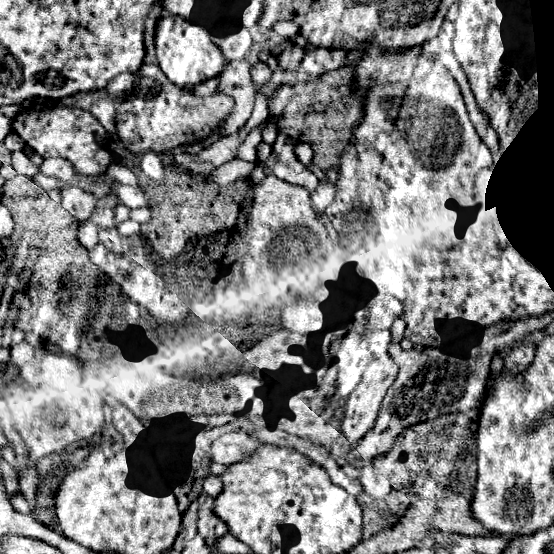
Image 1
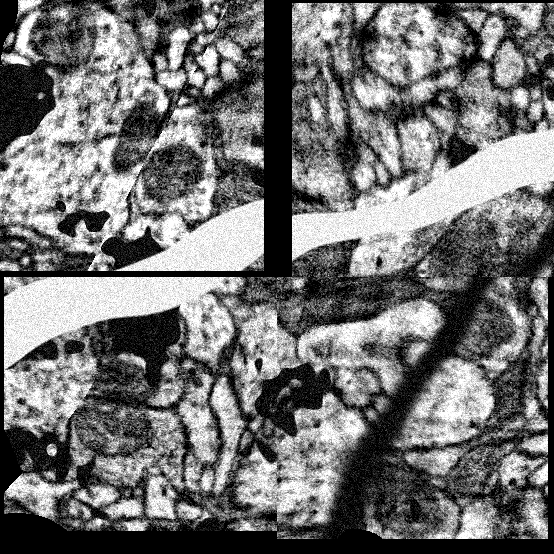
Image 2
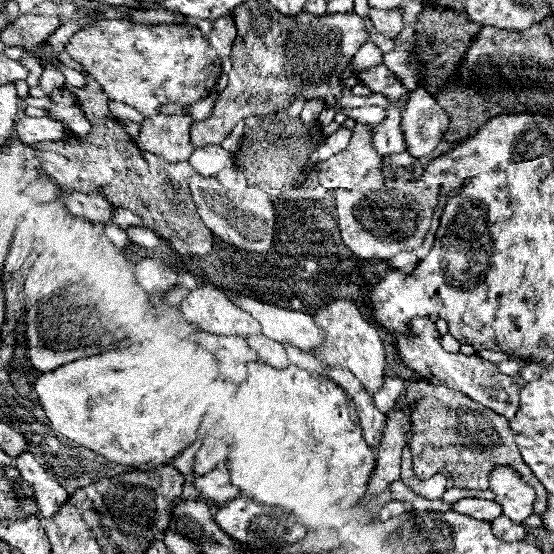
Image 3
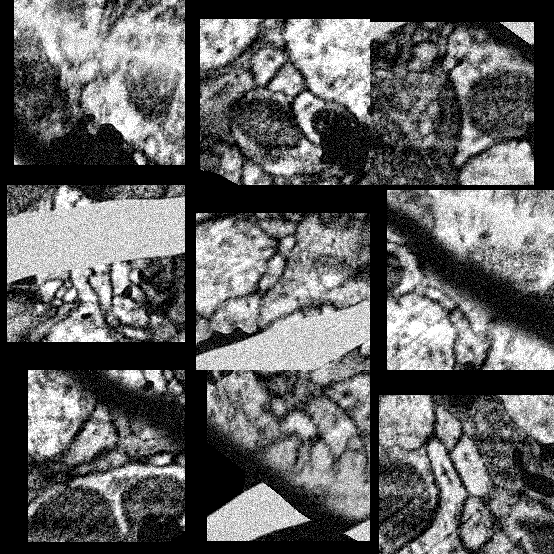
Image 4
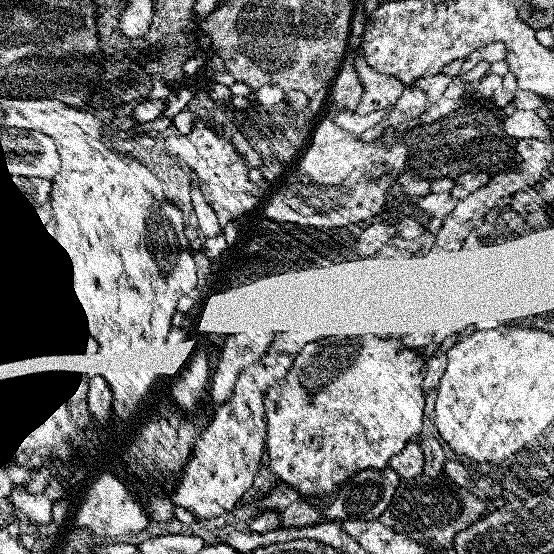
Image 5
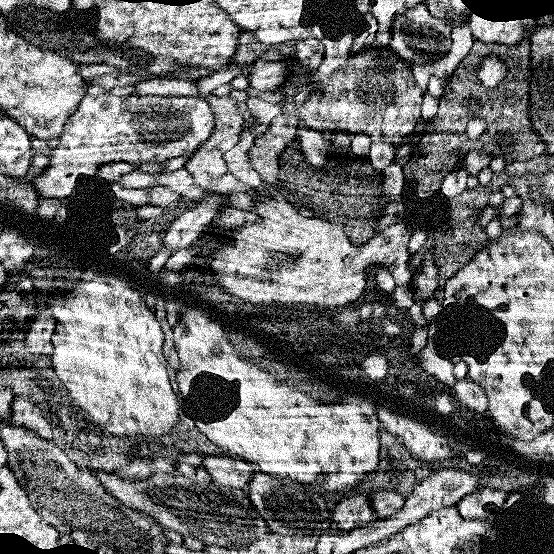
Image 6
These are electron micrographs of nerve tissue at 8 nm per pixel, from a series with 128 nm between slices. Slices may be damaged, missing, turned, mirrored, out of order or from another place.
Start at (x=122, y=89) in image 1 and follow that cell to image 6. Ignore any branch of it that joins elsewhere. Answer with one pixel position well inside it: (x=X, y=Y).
(x=375, y=90)

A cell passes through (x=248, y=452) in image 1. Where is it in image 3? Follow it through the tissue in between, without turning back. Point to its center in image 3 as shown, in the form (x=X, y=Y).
(x=236, y=355)

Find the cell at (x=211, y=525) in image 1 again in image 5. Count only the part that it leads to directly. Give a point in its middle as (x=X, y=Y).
(x=410, y=462)

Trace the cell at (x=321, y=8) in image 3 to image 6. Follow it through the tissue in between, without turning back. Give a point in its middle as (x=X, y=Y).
(x=310, y=50)

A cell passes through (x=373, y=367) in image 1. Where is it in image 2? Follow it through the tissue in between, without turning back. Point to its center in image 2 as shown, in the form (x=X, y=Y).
(x=193, y=410)

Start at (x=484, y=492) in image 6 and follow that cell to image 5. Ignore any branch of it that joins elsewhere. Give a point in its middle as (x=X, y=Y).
(x=157, y=549)

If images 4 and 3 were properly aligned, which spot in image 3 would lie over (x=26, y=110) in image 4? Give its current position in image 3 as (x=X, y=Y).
(x=331, y=280)

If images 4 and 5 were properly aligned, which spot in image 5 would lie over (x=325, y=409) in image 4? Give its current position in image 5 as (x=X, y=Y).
(x=499, y=26)

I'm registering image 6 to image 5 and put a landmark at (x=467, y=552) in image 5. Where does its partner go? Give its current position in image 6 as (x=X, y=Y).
(x=168, y=547)

